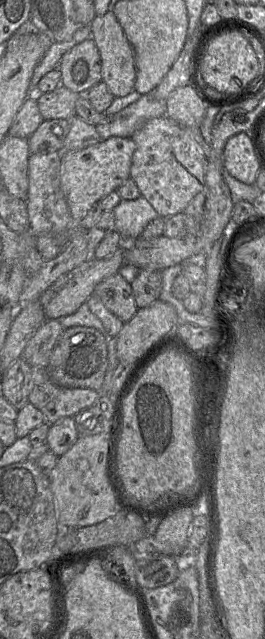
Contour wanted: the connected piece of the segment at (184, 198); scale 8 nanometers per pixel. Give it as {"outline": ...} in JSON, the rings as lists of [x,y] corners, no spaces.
{"outline":[[[167,116],[146,122],[131,137],[135,143],[130,178],[162,218],[183,213],[194,197],[202,191],[207,159],[189,129]]]}

